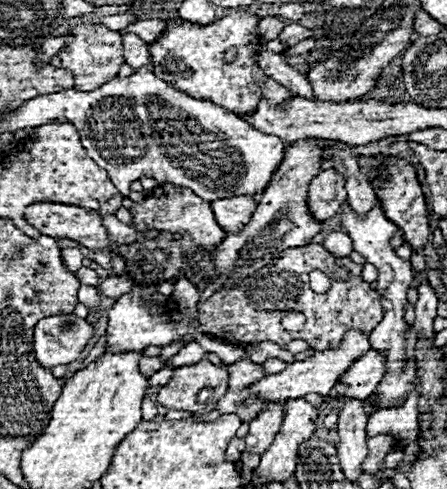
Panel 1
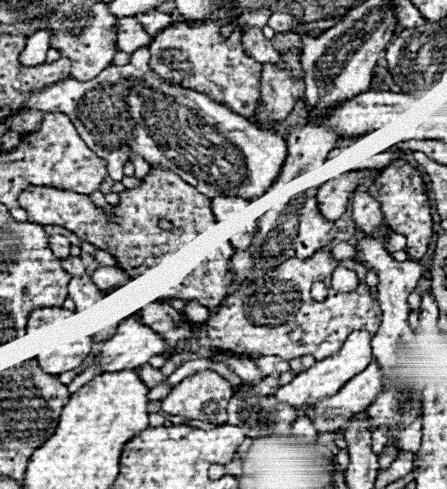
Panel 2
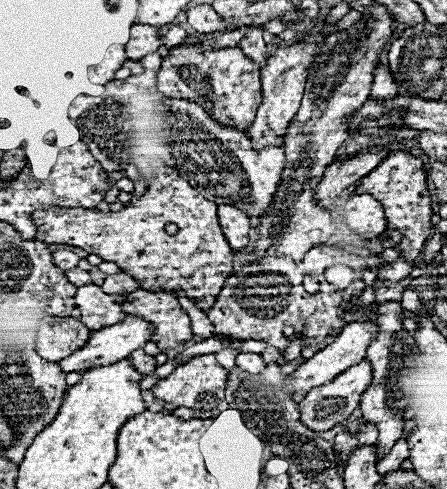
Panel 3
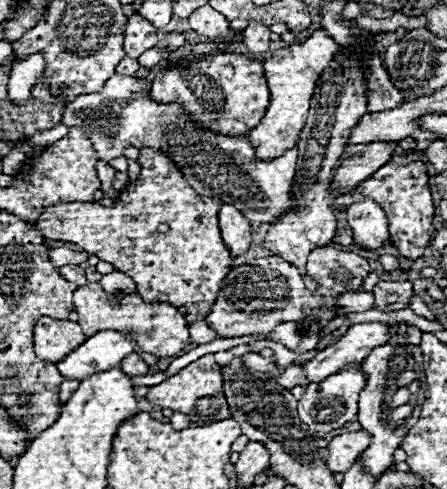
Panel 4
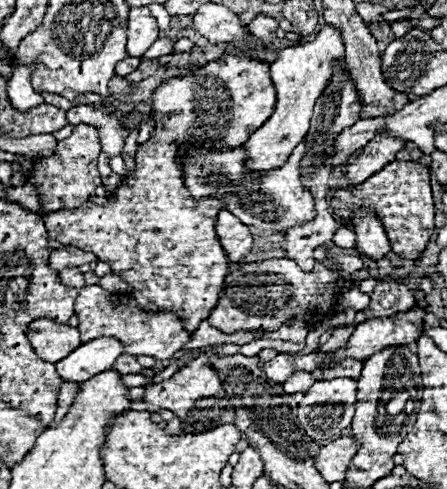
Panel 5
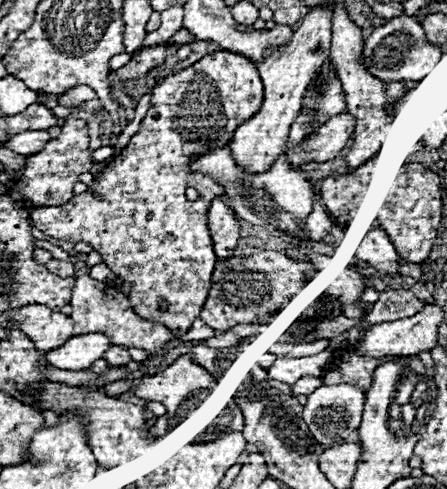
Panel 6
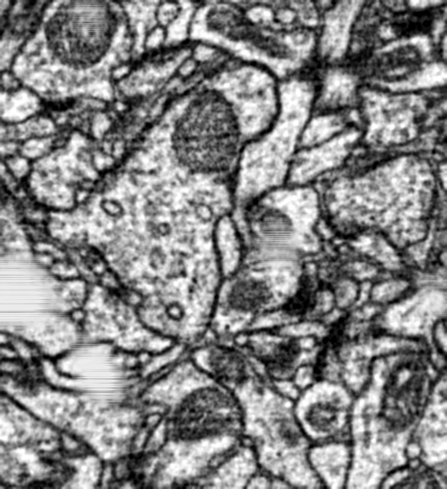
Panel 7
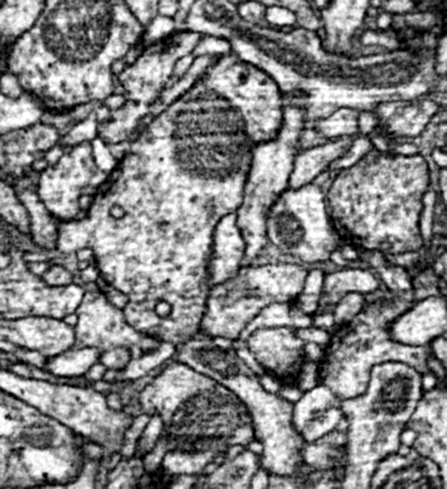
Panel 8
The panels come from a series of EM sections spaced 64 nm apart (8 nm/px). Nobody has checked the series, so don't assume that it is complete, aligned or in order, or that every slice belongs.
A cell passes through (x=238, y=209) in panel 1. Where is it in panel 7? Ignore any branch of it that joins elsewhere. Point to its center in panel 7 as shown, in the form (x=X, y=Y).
(x=230, y=248)

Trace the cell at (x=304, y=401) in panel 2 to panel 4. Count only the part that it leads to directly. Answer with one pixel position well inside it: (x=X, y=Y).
(x=361, y=339)

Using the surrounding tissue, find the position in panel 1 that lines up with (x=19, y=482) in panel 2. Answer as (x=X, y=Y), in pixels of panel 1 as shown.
(x=10, y=475)

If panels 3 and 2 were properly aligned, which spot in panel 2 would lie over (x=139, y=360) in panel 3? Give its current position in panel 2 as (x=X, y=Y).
(x=141, y=373)

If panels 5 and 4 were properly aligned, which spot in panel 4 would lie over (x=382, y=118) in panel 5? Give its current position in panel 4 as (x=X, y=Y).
(x=382, y=116)

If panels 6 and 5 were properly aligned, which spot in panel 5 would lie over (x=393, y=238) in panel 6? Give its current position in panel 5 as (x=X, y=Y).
(x=387, y=235)

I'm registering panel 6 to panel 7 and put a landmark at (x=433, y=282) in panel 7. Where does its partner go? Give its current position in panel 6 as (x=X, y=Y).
(x=437, y=299)

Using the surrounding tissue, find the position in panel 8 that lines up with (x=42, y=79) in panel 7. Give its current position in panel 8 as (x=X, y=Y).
(x=40, y=78)

